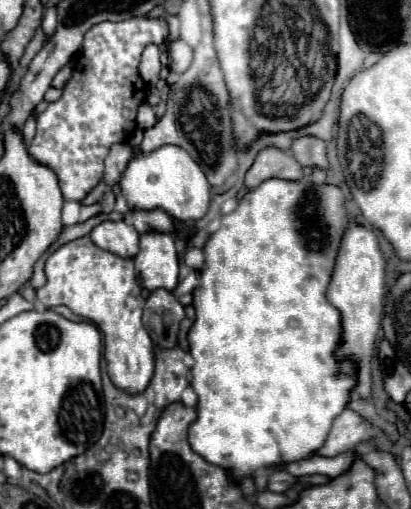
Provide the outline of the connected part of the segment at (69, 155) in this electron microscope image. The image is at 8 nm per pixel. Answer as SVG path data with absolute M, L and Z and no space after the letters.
M131 17L127 21L111 23L103 21L93 25L83 41L81 47L81 57L77 59L73 67L73 75L63 87L61 99L53 101L47 105L47 109L37 117L37 133L35 139L29 145L29 157L49 169L57 175L61 193L65 201L83 201L87 193L101 181L103 177L103 161L109 153L109 147L115 143L125 143L133 135L137 123L137 109L141 103L145 103L147 97L147 83L139 75L139 63L141 63L141 53L147 45L155 43L161 47L167 41L169 27L163 17L151 19L151 17Z

